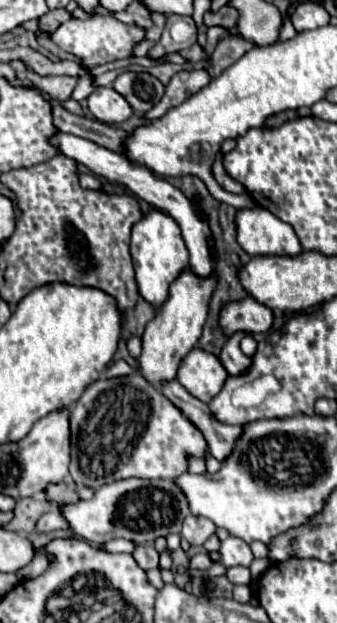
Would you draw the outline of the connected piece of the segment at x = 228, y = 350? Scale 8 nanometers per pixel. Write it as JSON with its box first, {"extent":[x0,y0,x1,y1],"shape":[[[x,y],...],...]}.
{"extent":[219,331,253,375],"shape":[[[243,331],[236,332],[221,351],[219,359],[221,359],[221,363],[223,363],[223,367],[227,369],[229,375],[243,375],[243,373],[249,371],[249,367],[253,363],[251,357],[243,355],[241,349],[239,349],[239,341],[247,334]]]}

